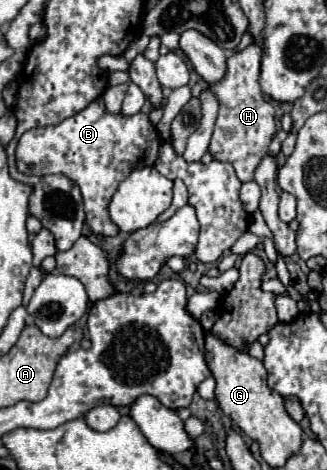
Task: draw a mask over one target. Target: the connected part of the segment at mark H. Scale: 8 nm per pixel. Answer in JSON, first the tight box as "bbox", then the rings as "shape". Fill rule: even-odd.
{"bbox":[209,45,275,181],"shape":[[[249,45],[243,51],[233,51],[227,61],[227,73],[219,83],[209,85],[219,101],[219,115],[209,145],[209,153],[215,161],[231,163],[239,181],[253,181],[255,167],[267,155],[267,147],[275,135],[275,109],[263,97],[259,87],[259,63],[261,47]]]}

